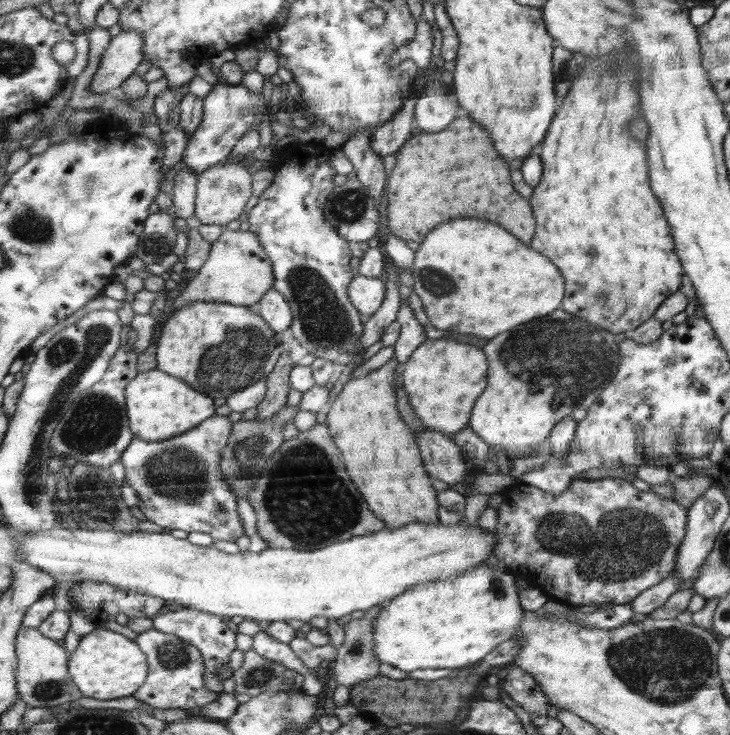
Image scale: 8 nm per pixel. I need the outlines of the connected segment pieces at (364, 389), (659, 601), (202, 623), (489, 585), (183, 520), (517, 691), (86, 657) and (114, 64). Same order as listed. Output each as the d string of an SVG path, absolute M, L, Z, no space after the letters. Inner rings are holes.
M392 356L383 366L362 378L348 379L335 401L327 408L327 419L333 440L341 452L346 452L346 466L354 484L362 488L362 496L370 500L370 508L382 516L386 529L394 529L420 521L436 524L440 504L436 502L436 489L430 486L421 449L414 434L400 418L397 388L394 385L398 359Z
M672 573L668 579L662 580L649 590L642 591L636 599L630 602L636 618L660 608L671 594L678 591L678 586L680 586L680 577L676 573Z
M186 607L176 611L168 611L166 614L158 615L154 618L155 627L164 631L177 634L186 641L190 641L195 647L200 648L206 659L207 686L210 690L221 692L223 690L222 680L216 678L216 669L230 662L230 652L236 647L236 634L226 628L223 616L218 616L211 612L203 611L199 608Z
M484 564L470 568L460 576L446 580L434 580L416 584L400 596L390 600L374 619L372 640L374 656L379 662L396 666L404 672L418 668L460 668L482 660L490 651L505 640L512 638L522 624L525 613L520 610L518 592L514 590L514 576L492 570Z
M213 416L200 426L164 442L135 438L122 456L126 467L126 484L140 495L139 508L149 520L163 528L206 532L216 540L235 542L244 534L238 518L233 489L222 481L222 449L233 434L228 416Z
M515 665L511 666L502 689L530 715L548 716L549 700L546 699L546 696L529 676L529 673L522 668Z
M106 626L96 629L82 639L80 647L70 659L70 672L74 682L86 697L99 700L133 696L149 679L150 669L149 656L137 640L131 640Z
M140 29L122 30L104 53L90 90L104 94L118 86L122 87L146 60L144 48L146 37Z

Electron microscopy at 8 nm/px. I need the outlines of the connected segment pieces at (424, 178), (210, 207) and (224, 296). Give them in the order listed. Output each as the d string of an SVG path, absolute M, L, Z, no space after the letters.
M464 115L453 120L444 132L422 131L411 134L406 143L398 149L396 165L392 169L385 186L388 196L388 226L391 234L402 238L404 241L422 243L428 232L438 227L442 222L448 222L458 216L478 216L484 220L490 220L495 224L502 224L503 228L514 232L514 236L522 236L526 244L530 244L532 236L536 235L536 218L533 216L532 206L529 200L518 194L510 182L510 170L508 162L502 160L502 156L494 150L492 140L488 136L488 130L484 130L480 124L476 124L469 116Z
M227 161L211 166L199 175L199 180L196 221L201 224L222 224L226 227L232 220L240 217L248 198L252 196L252 176L242 164L230 164Z
M225 229L222 239L213 244L206 265L190 280L186 290L174 301L172 314L194 302L226 302L238 306L257 306L259 300L273 288L275 282L272 262L261 248L256 234L244 230Z

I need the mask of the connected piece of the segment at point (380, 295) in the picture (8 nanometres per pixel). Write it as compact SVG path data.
M354 276L353 284L349 285L349 299L354 308L362 313L362 320L376 314L384 303L387 284L378 277Z

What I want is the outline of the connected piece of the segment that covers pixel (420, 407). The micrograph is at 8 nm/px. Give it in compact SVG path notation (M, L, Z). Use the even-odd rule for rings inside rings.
M444 337L427 339L403 364L402 384L414 412L428 428L446 435L456 434L469 426L472 406L484 394L484 386L488 386L486 366L486 356L476 346Z

